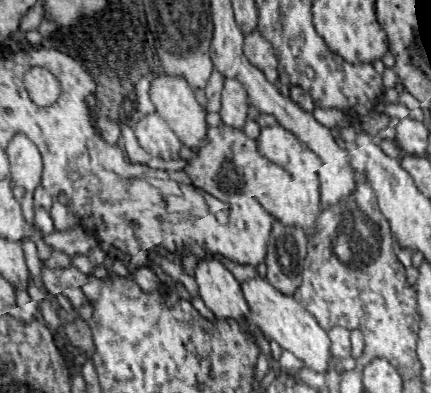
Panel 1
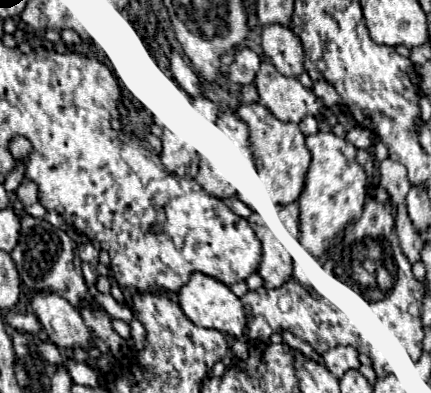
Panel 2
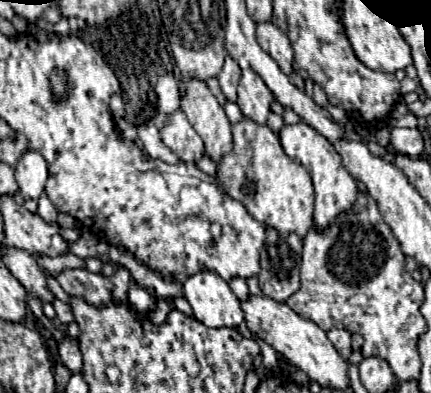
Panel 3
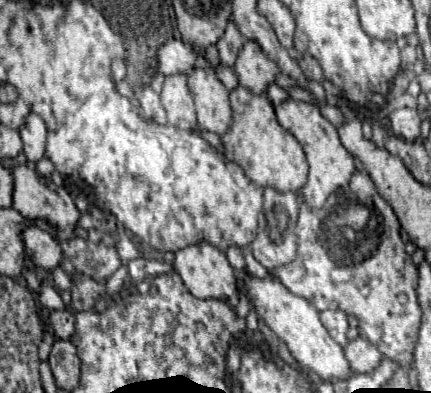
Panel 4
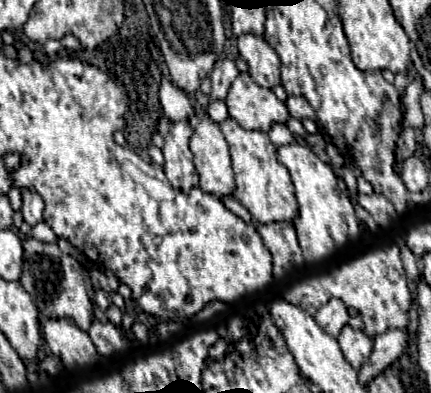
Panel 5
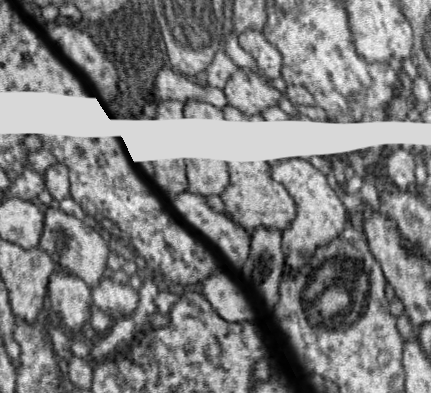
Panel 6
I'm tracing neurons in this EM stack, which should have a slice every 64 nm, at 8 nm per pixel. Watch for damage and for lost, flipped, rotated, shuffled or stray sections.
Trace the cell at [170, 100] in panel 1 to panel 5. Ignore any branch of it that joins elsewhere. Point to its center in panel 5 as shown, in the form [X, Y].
[212, 155]

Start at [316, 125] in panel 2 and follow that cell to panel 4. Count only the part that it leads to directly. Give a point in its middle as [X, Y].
[278, 95]

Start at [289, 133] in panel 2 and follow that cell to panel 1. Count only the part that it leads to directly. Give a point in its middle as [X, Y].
[228, 169]

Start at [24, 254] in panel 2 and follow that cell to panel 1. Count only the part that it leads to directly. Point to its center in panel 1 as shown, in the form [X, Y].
[7, 213]

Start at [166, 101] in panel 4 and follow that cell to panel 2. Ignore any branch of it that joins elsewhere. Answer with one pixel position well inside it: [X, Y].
[179, 156]

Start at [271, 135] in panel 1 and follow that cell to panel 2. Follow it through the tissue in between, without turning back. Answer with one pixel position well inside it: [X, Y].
[333, 199]

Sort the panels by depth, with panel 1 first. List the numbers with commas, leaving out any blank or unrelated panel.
1, 3, 4, 6, 5, 2

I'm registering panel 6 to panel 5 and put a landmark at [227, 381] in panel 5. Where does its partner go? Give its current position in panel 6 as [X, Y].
[266, 392]

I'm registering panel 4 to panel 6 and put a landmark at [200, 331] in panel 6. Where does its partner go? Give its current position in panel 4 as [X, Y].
[172, 305]

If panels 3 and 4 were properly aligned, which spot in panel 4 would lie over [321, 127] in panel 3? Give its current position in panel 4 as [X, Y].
[316, 102]

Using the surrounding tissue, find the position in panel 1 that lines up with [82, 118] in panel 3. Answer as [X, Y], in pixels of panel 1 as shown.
[66, 112]

